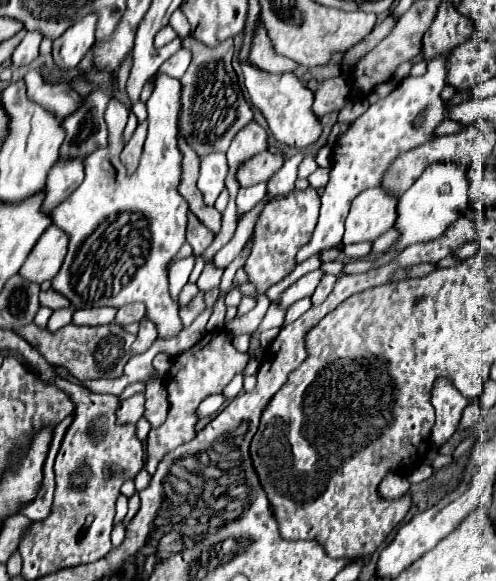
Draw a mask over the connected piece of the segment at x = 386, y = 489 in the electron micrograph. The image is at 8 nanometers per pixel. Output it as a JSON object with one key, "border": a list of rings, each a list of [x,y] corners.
{"border":[[[391,474],[379,486],[379,494],[383,494],[385,498],[399,498],[399,494],[405,494],[407,490],[409,490],[409,480],[405,474]]]}

